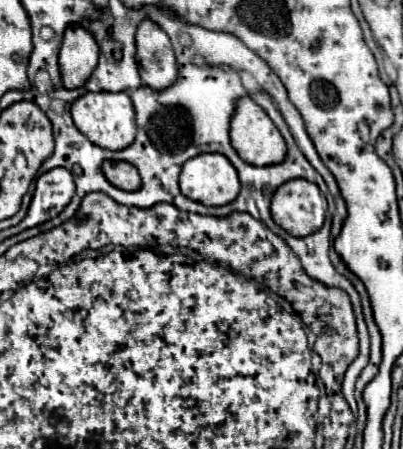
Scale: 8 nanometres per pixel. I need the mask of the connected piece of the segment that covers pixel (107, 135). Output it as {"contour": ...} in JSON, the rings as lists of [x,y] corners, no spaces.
{"contour":[[[86,93],[84,97],[72,103],[72,117],[74,125],[98,147],[120,151],[126,149],[136,137],[136,119],[134,119],[134,105],[128,93]]]}

